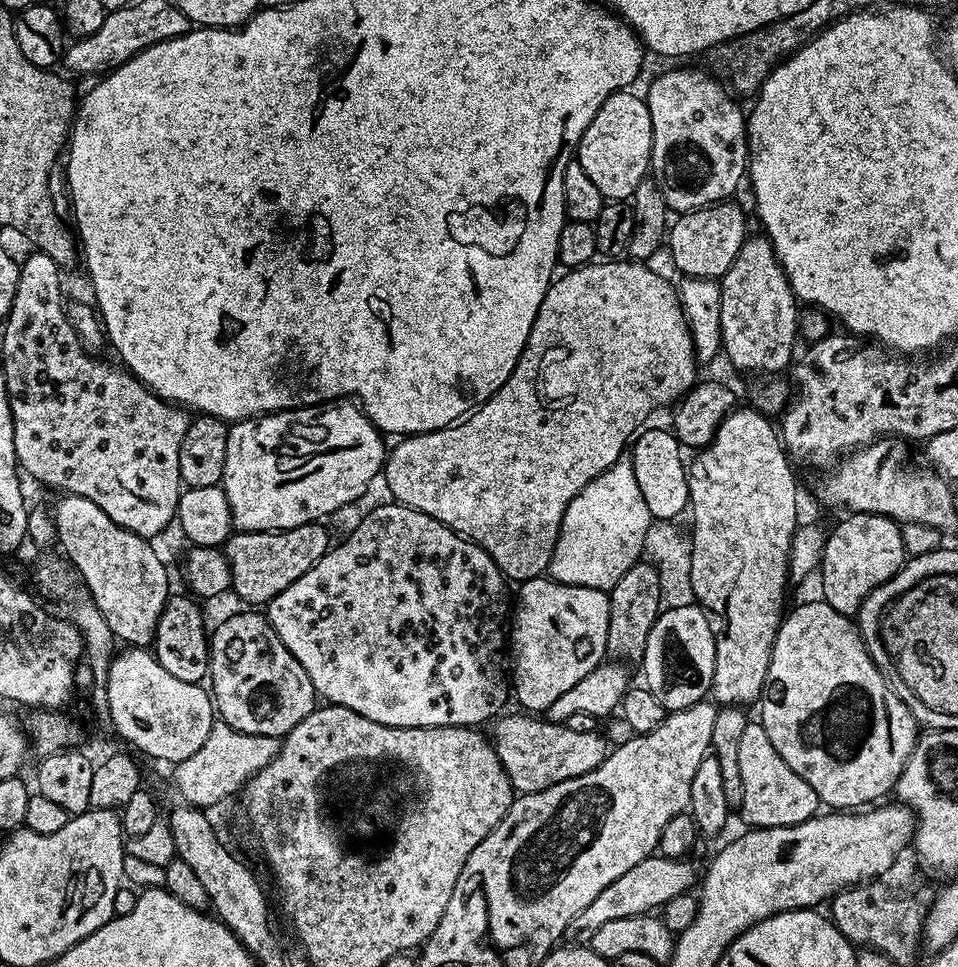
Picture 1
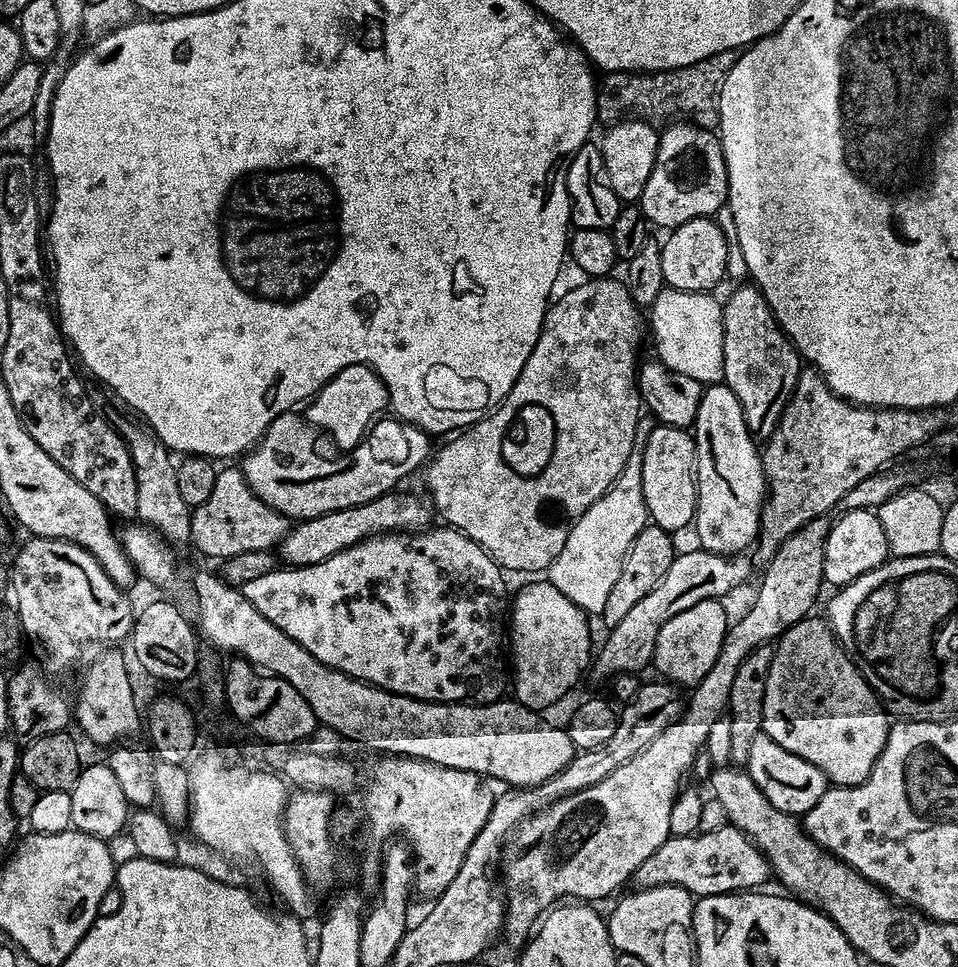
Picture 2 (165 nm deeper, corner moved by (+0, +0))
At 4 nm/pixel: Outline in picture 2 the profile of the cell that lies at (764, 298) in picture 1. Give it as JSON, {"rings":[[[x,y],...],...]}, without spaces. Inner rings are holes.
{"rings":[[[751,282],[741,283],[723,301],[725,334],[725,374],[723,383],[734,390],[746,418],[746,426],[757,441],[766,442],[774,434],[802,371],[802,357],[774,318],[766,298]]]}

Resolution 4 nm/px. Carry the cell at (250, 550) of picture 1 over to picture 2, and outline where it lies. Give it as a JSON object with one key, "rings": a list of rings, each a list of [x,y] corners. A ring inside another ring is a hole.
{"rings":[[[393,490],[365,504],[299,521],[284,535],[284,541],[278,545],[279,559],[285,565],[301,568],[314,562],[326,562],[326,558],[372,536],[379,536],[385,532],[419,532],[427,529],[434,520],[431,499],[423,491],[420,491],[421,493],[400,491]]]}

